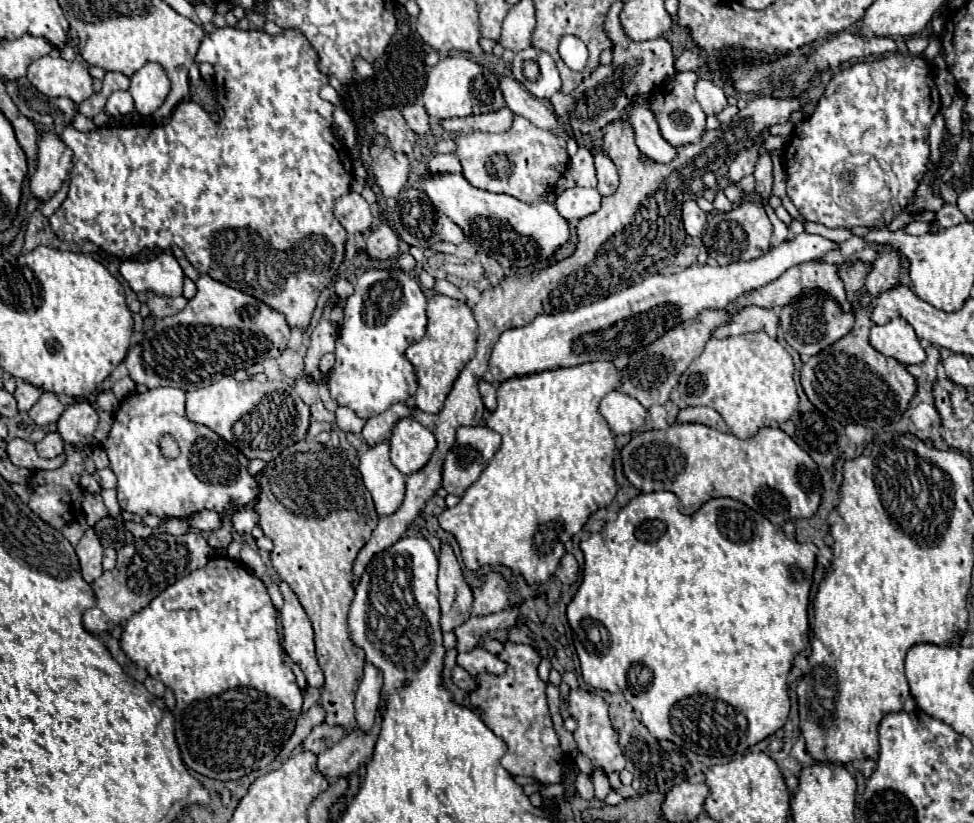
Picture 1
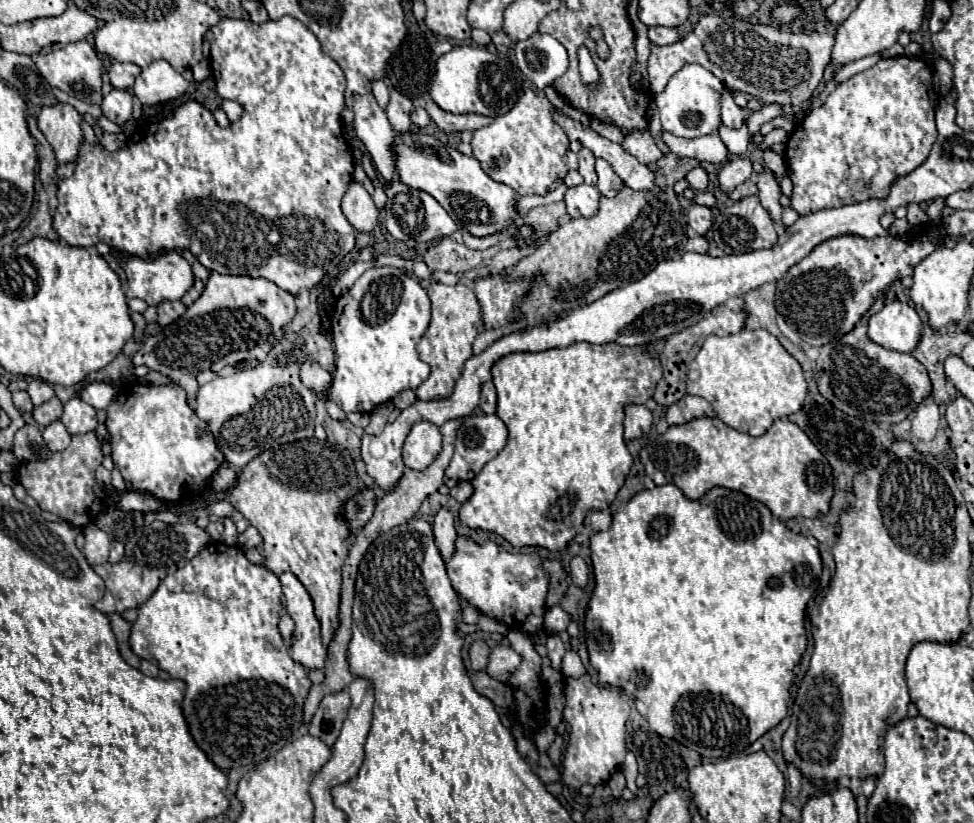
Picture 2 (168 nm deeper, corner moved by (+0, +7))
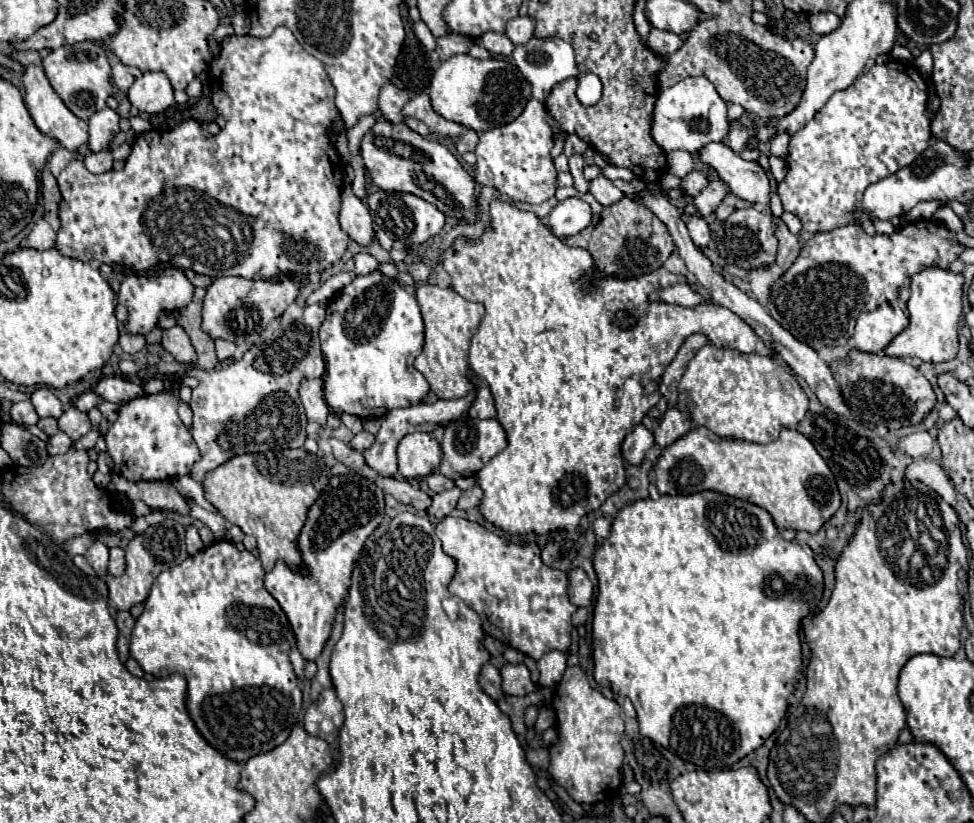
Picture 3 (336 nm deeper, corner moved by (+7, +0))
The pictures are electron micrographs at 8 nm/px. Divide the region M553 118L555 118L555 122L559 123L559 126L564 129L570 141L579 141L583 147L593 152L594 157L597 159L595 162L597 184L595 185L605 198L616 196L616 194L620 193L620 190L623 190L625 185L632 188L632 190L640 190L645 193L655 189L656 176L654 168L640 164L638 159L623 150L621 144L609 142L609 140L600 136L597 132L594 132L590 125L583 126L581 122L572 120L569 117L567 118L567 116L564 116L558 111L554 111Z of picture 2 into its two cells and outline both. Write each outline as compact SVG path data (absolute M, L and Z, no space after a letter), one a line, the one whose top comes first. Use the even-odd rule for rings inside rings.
M554 111L553 118L564 129L570 141L579 141L583 147L593 152L596 159L602 158L608 162L608 165L612 166L614 172L620 176L626 186L645 193L655 189L654 168L640 164L638 159L623 150L621 144L609 142L594 132L590 125L583 126L581 122L567 118L558 111Z
M598 158L595 162L595 171L597 174L598 190L605 198L612 198L623 190L625 184L621 181L620 176L614 172L612 166L608 165L604 159Z

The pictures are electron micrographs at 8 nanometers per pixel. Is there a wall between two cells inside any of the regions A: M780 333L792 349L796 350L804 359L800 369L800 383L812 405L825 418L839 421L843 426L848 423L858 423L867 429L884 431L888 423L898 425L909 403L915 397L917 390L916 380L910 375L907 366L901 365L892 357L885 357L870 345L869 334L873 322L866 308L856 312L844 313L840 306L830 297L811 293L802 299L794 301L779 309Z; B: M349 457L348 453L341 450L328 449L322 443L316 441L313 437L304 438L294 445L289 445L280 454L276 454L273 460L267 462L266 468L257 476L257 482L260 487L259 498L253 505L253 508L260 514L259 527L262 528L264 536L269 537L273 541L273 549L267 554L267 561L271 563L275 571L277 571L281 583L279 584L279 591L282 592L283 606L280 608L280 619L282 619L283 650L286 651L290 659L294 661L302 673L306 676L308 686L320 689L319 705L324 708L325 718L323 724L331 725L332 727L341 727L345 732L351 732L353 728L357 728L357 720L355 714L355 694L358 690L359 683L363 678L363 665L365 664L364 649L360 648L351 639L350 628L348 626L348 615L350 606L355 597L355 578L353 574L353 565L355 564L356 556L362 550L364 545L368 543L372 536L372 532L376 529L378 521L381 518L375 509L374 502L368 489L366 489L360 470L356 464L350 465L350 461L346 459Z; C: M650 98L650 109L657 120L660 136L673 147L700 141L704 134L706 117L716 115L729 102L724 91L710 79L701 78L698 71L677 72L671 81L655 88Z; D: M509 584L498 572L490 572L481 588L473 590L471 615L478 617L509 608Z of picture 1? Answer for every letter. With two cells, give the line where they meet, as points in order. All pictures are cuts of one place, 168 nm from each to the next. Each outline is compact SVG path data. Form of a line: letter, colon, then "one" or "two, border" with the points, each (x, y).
A: two, border (853, 312), (853, 324), (848, 332), (817, 353), (806, 358)
B: two, border (281, 581), (283, 580), (295, 594), (311, 622), (314, 653), (324, 678), (320, 689)
C: two, border (700, 76), (694, 84), (694, 98), (701, 110), (707, 115)
D: one

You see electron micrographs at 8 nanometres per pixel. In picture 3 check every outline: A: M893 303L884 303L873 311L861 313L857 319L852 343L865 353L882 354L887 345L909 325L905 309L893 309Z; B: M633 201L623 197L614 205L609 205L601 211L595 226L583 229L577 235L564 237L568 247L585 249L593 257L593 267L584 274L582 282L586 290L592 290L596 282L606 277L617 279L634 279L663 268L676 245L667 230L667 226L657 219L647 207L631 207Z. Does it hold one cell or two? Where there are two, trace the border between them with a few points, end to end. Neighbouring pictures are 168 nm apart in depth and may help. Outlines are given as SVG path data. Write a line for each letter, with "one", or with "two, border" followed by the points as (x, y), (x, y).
A: one
B: one

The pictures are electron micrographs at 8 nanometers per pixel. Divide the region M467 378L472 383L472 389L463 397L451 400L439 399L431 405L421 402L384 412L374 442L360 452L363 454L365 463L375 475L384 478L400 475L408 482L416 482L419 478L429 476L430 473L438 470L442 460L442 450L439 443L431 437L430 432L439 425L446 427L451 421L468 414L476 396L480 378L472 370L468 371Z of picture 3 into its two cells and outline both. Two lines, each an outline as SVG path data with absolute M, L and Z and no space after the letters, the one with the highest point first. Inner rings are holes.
M469 370L467 374L470 383L472 383L472 389L467 392L467 395L458 397L458 399L443 400L439 399L433 404L426 404L424 402L409 405L407 407L400 407L390 409L388 412L384 412L381 418L381 425L379 432L375 436L375 440L366 449L362 449L360 453L363 454L365 463L373 470L373 473L384 478L394 477L398 475L398 457L397 457L397 446L401 439L409 433L415 432L427 432L430 433L443 425L446 427L451 421L455 421L461 418L462 415L468 414L468 410L473 404L473 400L476 396L480 378L474 374L474 371Z
M427 432L405 435L397 446L398 475L416 482L438 470L442 460L439 443Z

